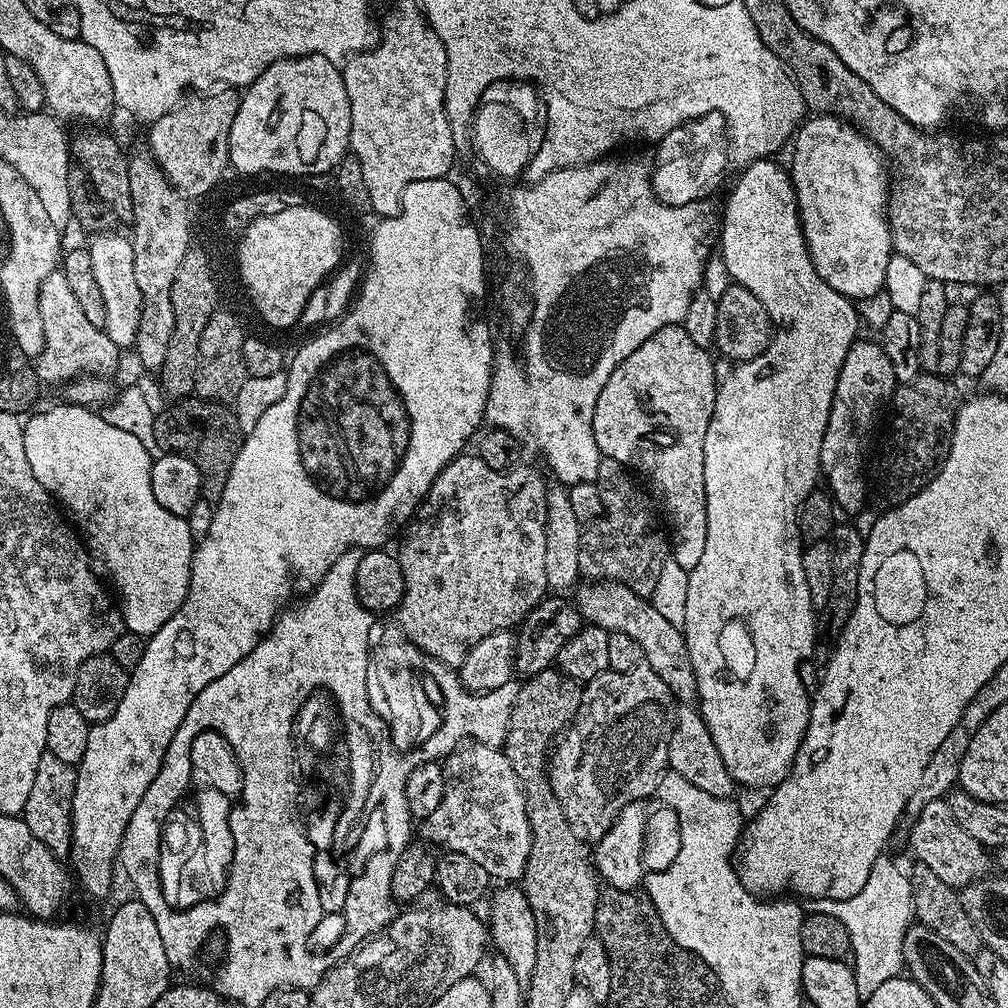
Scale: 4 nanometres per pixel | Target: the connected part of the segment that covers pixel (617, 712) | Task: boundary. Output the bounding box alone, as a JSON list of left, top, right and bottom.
[548,663,677,842]

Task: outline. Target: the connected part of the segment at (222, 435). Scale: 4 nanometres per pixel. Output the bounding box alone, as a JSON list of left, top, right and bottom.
[150,394,242,502]

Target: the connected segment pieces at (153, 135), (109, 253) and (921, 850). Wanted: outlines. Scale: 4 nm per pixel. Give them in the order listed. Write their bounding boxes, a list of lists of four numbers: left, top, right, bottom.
[[147,90,240,198],[87,230,142,350],[908,799,989,890]]

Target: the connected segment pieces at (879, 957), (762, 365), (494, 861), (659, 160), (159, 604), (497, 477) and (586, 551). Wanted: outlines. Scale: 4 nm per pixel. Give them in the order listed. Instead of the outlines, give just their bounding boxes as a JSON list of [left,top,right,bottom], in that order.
[[814,854,914,998],[682,158,862,790],[419,742,532,881],[652,112,729,205],[24,402,194,638],[398,454,549,666],[578,456,670,597]]

